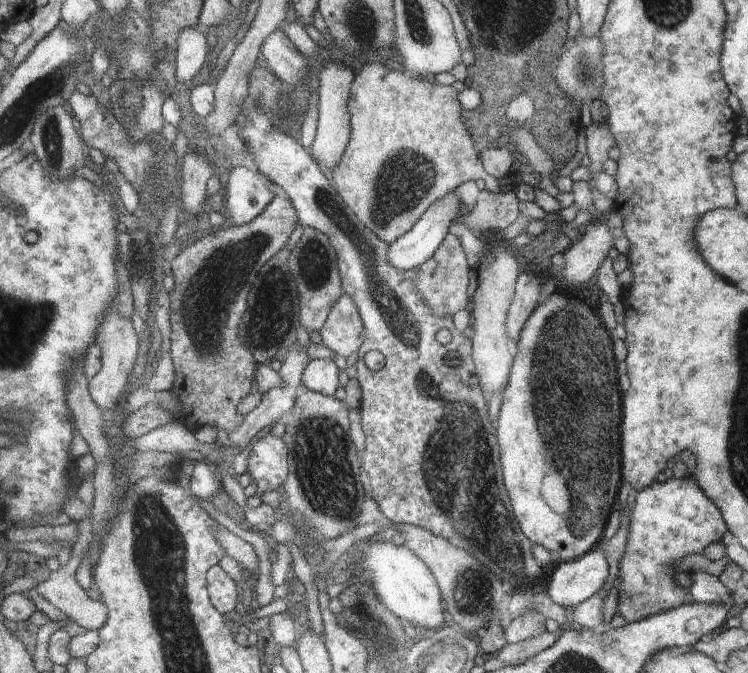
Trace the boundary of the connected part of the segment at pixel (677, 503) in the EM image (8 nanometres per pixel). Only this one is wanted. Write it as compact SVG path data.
M695 476L688 479L672 477L662 483L654 481L654 484L650 484L648 488L644 488L633 498L630 510L630 532L626 548L624 548L624 556L620 560L619 603L617 604L618 614L628 623L643 620L656 612L666 612L686 602L691 602L688 590L682 588L680 584L676 584L676 580L672 576L672 572L674 572L672 564L684 556L701 554L704 552L704 548L712 542L721 542L722 536L728 529L721 508L718 508L718 505L710 500L709 496L706 496Z

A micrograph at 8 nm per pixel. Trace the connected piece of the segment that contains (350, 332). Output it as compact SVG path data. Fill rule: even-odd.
M343 293L332 306L319 333L322 344L334 354L348 358L350 354L358 352L364 342L365 330L358 308L348 294Z

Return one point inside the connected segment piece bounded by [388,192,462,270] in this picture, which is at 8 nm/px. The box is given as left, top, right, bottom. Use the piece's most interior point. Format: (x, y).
(415, 247)

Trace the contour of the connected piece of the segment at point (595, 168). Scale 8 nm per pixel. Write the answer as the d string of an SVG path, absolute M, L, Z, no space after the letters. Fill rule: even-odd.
M591 122L585 126L587 154L590 157L590 166L592 172L601 172L603 164L608 159L608 152L616 146L614 134L610 132L610 126L607 123L598 124Z

